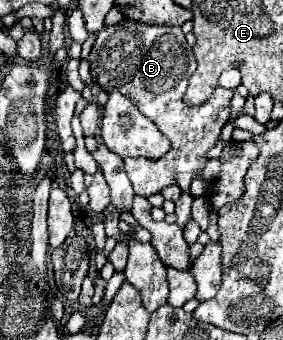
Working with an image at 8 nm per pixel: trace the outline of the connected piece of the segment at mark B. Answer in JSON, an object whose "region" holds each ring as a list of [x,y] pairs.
{"region":[[[122,21],[118,25],[104,27],[96,35],[96,43],[90,51],[90,71],[94,83],[106,93],[122,93],[148,117],[152,119],[162,135],[172,143],[172,149],[158,161],[146,161],[144,157],[126,157],[126,173],[136,191],[136,195],[148,197],[158,193],[162,187],[174,183],[176,173],[200,171],[206,165],[206,153],[216,143],[222,127],[230,119],[230,99],[228,89],[216,87],[214,95],[198,105],[188,107],[182,97],[190,75],[196,69],[196,59],[192,47],[188,47],[180,27],[170,25],[146,25],[136,21]]]}

